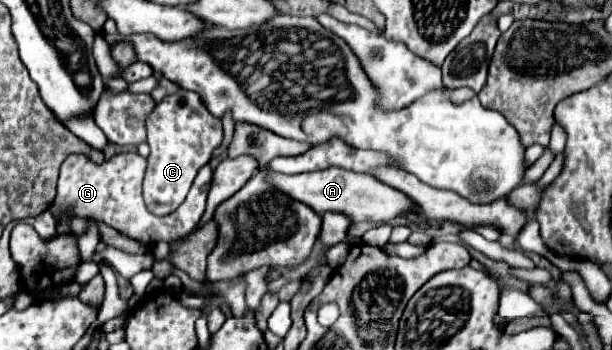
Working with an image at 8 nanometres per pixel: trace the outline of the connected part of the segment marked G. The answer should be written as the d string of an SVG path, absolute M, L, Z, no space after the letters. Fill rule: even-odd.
M121 152L113 156L111 160L105 160L103 164L95 164L87 160L87 156L67 156L67 160L61 164L59 184L57 184L57 196L49 212L53 216L59 216L63 212L77 216L77 218L93 218L99 222L105 222L107 226L115 228L117 232L125 234L131 240L137 240L139 244L153 248L159 242L173 244L175 240L189 234L195 224L199 222L207 194L213 180L213 170L209 166L203 166L185 198L185 202L167 216L155 216L147 210L143 204L143 172L147 168L147 160L141 158L137 152Z

